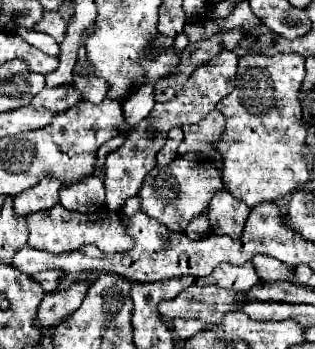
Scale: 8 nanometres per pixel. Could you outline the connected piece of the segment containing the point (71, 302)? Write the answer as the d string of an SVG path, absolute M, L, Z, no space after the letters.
M79 281L79 283L71 285L65 291L57 291L57 293L45 295L41 305L39 305L39 309L37 309L35 325L41 331L47 331L47 329L63 323L73 313L73 309L81 307L81 301L83 301L87 289L89 289L89 285Z

